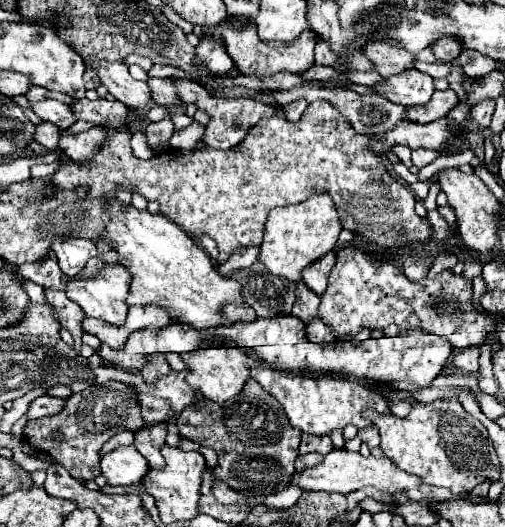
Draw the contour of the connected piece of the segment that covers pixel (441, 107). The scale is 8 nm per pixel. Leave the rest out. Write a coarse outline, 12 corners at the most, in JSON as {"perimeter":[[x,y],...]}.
{"perimeter":[[453,89],[435,91],[431,103],[409,107],[411,121],[427,123],[447,117],[459,105]]}

